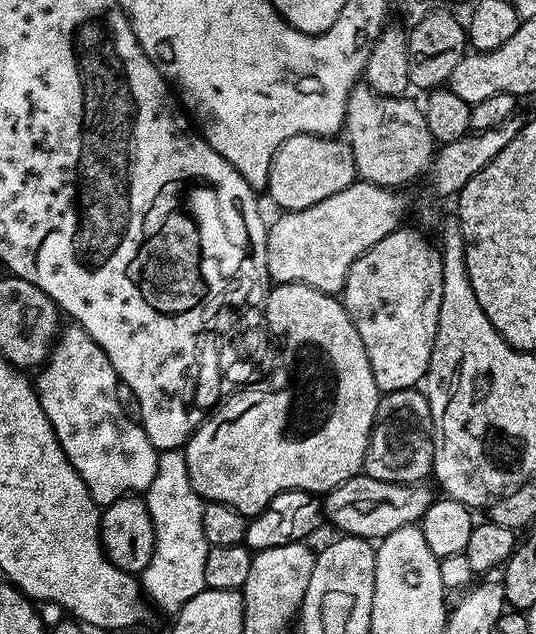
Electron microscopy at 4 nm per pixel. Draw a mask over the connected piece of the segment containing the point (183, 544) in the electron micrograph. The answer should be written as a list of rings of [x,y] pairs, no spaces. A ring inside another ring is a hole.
[[[166,449],[157,456],[154,483],[150,483],[142,500],[148,506],[148,514],[154,523],[154,555],[138,580],[151,600],[153,597],[168,615],[175,615],[186,603],[190,603],[190,599],[194,599],[194,595],[205,589],[206,555],[210,548],[206,531],[202,531],[202,511],[206,502],[194,491],[194,483],[190,483],[190,471],[186,471],[186,459],[181,450]]]

